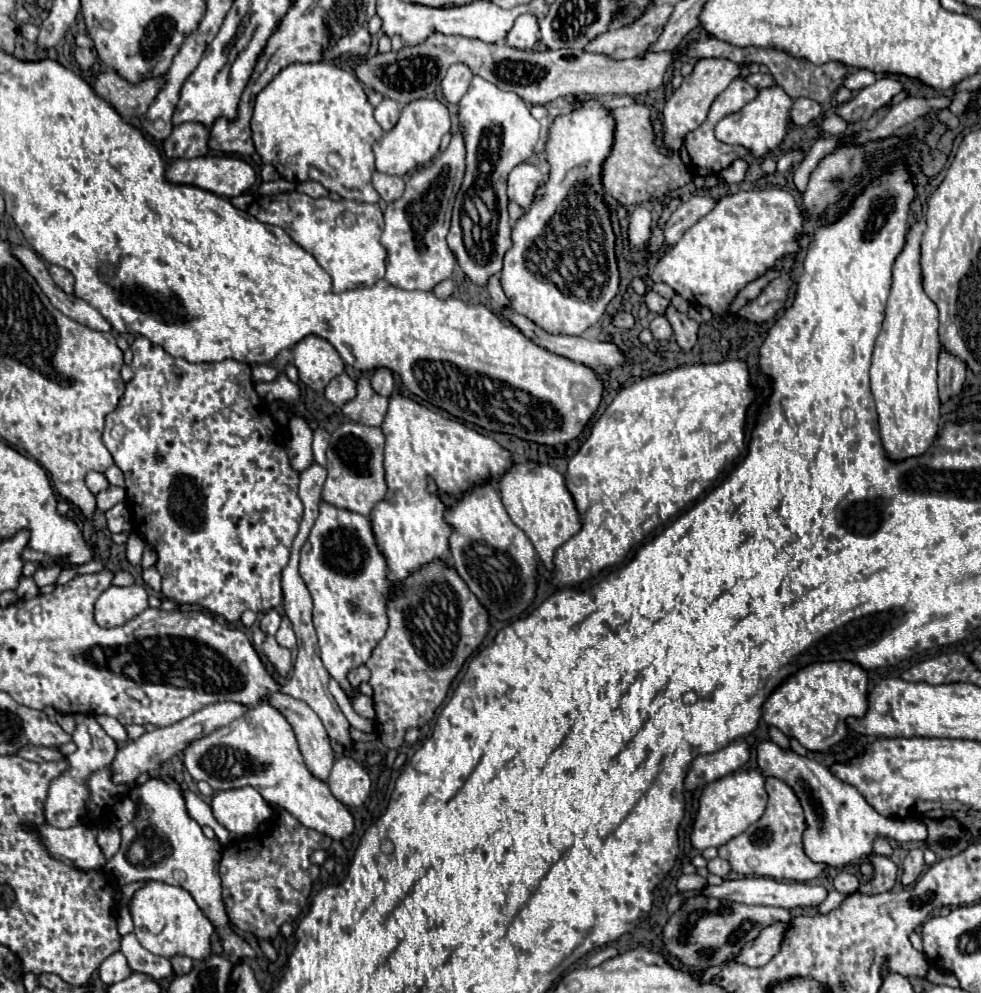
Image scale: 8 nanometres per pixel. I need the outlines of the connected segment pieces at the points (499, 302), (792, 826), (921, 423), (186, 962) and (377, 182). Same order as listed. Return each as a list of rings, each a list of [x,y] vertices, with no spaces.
[[[490,276],[488,278],[488,284],[486,284],[486,290],[488,290],[488,294],[490,294],[490,300],[496,304],[496,306],[508,306],[508,298],[506,298],[506,294],[502,292],[502,286],[500,286],[500,280],[498,280],[498,276]]]
[[[766,778],[764,788],[768,792],[768,804],[762,818],[750,824],[740,836],[720,846],[718,856],[728,860],[730,870],[742,876],[768,876],[774,880],[790,882],[808,882],[816,878],[824,866],[810,862],[802,850],[802,832],[806,826],[804,812],[796,794],[778,778]]]
[[[914,222],[908,228],[906,244],[892,266],[892,290],[884,310],[884,324],[882,332],[876,338],[874,352],[872,352],[872,366],[870,366],[870,380],[872,380],[872,394],[878,410],[878,426],[880,438],[892,460],[904,460],[910,456],[924,454],[932,440],[938,434],[938,420],[940,420],[940,400],[938,400],[938,386],[936,386],[936,362],[940,352],[938,340],[938,308],[926,296],[922,288],[922,270],[920,270],[920,238],[924,234],[924,224]]]
[[[172,956],[170,964],[172,964],[172,968],[174,968],[176,974],[186,974],[192,968],[192,960],[188,956]]]
[[[374,172],[372,174],[372,184],[374,184],[376,192],[386,202],[398,200],[404,192],[404,180],[400,176],[388,176],[388,174],[382,174],[382,172]]]

